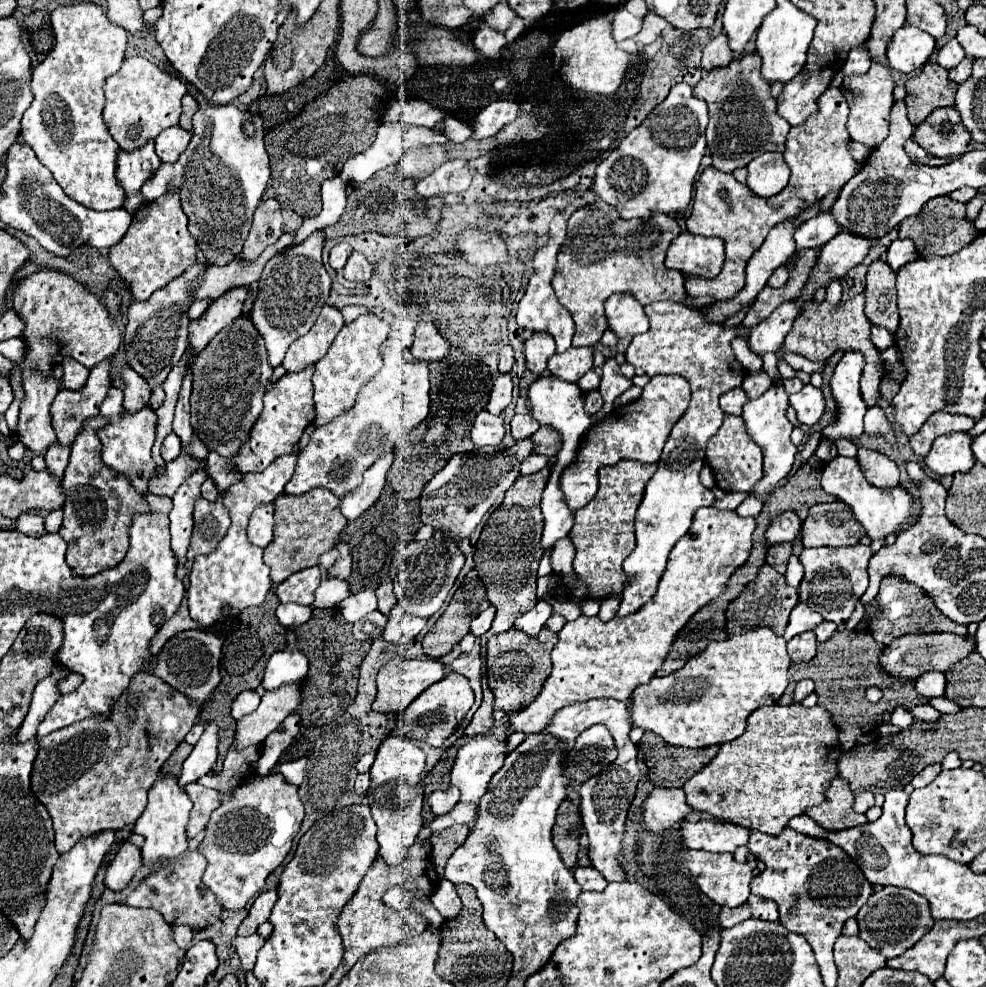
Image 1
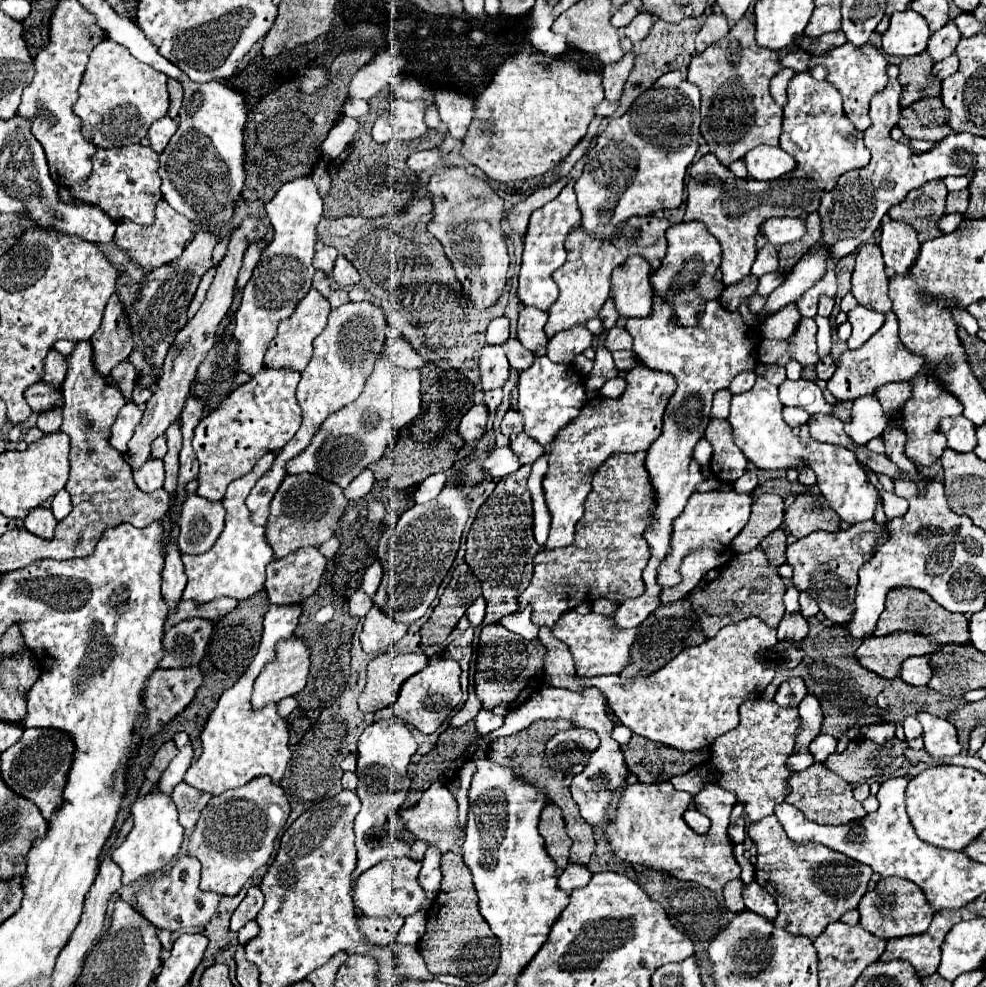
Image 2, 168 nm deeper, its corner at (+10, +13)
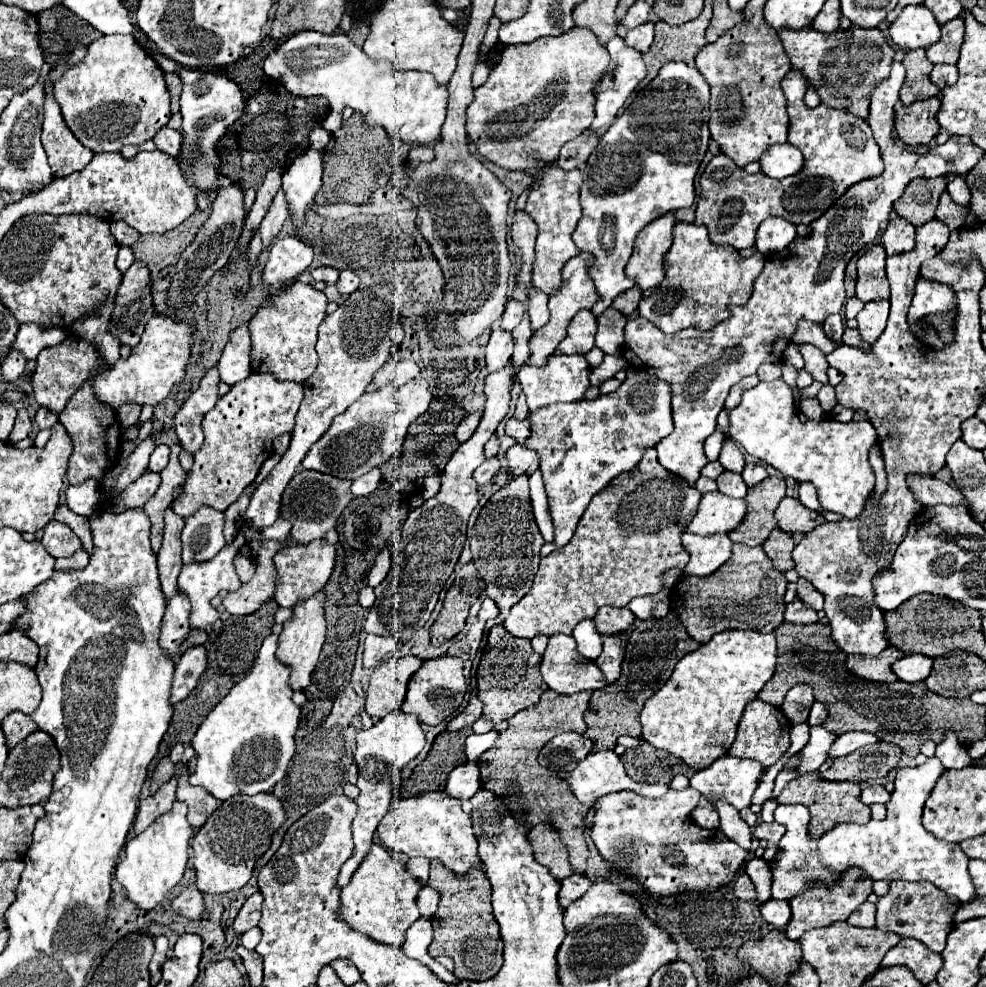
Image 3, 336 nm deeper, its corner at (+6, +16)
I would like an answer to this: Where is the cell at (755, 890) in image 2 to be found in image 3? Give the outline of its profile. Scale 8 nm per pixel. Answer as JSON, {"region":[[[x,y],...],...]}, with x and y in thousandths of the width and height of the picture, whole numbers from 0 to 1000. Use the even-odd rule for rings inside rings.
{"region":[[[779,912],[771,918],[771,926],[773,930],[783,936],[785,940],[789,942],[797,942],[799,938],[799,932],[803,928],[803,922],[801,922],[801,916],[795,914],[795,912]]]}

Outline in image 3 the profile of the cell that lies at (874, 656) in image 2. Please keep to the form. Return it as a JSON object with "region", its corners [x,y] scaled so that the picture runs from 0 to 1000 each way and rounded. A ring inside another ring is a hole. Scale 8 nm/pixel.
{"region":[[[901,655],[892,665],[882,667],[882,665],[860,665],[858,669],[858,677],[880,691],[909,691],[909,683],[903,679],[907,669],[911,669],[915,665],[915,659]]]}

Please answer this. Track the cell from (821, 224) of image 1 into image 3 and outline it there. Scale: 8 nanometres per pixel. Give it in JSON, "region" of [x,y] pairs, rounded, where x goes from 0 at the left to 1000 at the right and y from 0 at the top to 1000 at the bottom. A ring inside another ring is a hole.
{"region":[[[777,221],[767,235],[767,251],[773,257],[795,253],[807,241],[807,229],[793,221]]]}

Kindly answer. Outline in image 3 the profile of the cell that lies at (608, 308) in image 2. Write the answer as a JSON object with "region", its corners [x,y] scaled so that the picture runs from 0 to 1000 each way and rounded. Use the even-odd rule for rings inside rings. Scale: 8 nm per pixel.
{"region":[[[639,292],[637,296],[633,296],[633,298],[629,298],[623,306],[621,306],[621,312],[625,312],[625,314],[629,314],[629,316],[633,316],[635,320],[639,320],[645,312],[647,312],[647,306],[651,304],[651,296],[649,296],[649,292]]]}

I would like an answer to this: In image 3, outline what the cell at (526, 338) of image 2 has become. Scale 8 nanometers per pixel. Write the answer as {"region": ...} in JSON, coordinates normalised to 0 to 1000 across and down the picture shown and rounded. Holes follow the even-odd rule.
{"region":[[[546,292],[538,294],[538,300],[535,300],[535,318],[538,318],[538,324],[540,324],[540,334],[550,332],[556,326],[556,322],[558,322],[556,300],[552,296],[548,296]]]}

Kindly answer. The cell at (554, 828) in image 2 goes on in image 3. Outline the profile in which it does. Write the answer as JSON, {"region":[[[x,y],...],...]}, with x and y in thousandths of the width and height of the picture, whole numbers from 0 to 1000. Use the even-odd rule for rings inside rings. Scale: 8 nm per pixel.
{"region":[[[558,835],[540,837],[535,843],[535,853],[542,859],[542,869],[548,875],[552,875],[564,892],[570,894],[576,886],[580,886],[580,879],[576,873],[576,861],[568,851],[566,843]]]}

